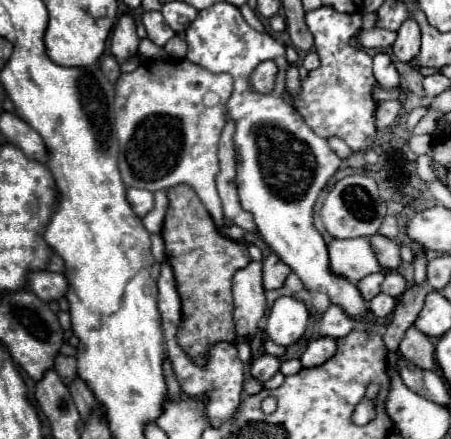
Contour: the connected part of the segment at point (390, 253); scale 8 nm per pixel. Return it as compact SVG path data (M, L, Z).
M378 233L370 237L370 243L372 243L372 247L374 247L374 253L376 253L376 257L378 257L382 269L386 269L386 271L396 271L398 265L402 263L398 243L392 241L392 239L386 239L386 237L378 235Z

